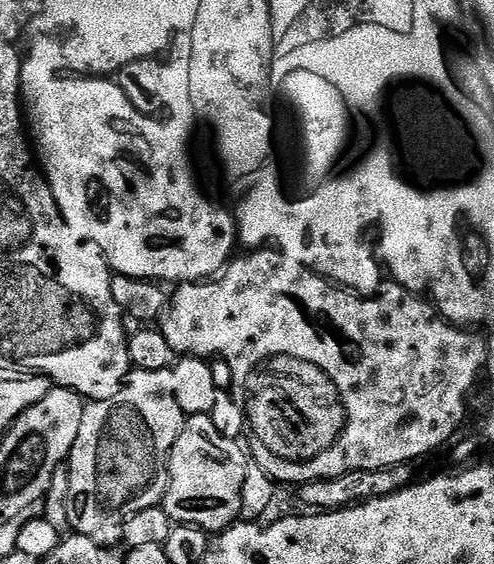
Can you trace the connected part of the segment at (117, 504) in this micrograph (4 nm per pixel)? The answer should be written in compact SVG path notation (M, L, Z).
M132 370L114 398L91 401L82 414L82 430L68 456L69 468L68 522L71 531L90 538L96 544L120 544L124 538L124 521L134 512L155 508L168 489L168 460L172 447L184 428L186 417L174 398L169 373Z

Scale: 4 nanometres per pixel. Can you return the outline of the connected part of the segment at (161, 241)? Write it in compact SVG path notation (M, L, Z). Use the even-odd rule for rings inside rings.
M33 74L26 78L26 94L32 102L23 110L25 117L32 119L30 140L38 149L38 160L42 165L42 173L47 180L54 199L61 211L62 218L69 224L70 230L83 240L92 240L101 247L108 260L108 267L113 273L128 276L130 279L165 282L195 282L215 277L224 271L229 260L233 259L238 248L238 220L224 208L219 208L207 195L196 196L196 188L192 188L192 176L188 176L188 156L184 156L184 132L172 132L164 129L164 124L156 124L156 120L144 120L144 116L136 116L132 108L128 108L128 100L112 88L112 84L101 83L96 77L82 80L59 80L54 84L46 84L47 75Z

